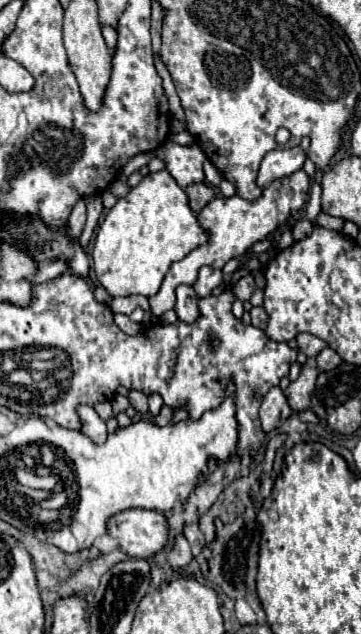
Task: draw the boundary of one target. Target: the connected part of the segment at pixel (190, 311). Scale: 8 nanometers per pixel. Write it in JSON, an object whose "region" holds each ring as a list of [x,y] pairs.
{"region":[[[178,286],[176,288],[174,310],[182,322],[192,324],[198,318],[198,296],[192,286]]]}

